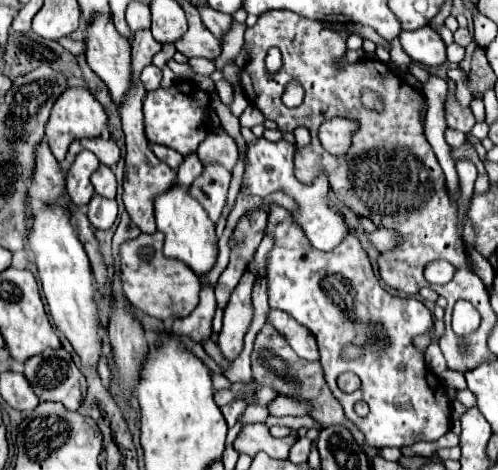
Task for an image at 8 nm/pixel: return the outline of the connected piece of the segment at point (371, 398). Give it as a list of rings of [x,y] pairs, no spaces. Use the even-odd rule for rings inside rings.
[[[272,204],[272,210],[270,210],[270,224],[268,224],[266,232],[270,232],[270,234],[276,238],[276,244],[274,244],[274,248],[272,248],[272,252],[270,252],[270,258],[268,258],[268,276],[266,276],[266,278],[268,278],[268,288],[270,288],[270,290],[268,290],[270,308],[288,312],[298,324],[302,324],[304,328],[308,328],[308,330],[314,334],[314,338],[316,338],[316,342],[318,342],[318,350],[320,350],[320,364],[322,364],[322,368],[324,368],[324,378],[326,378],[326,382],[328,382],[332,394],[340,400],[340,404],[342,404],[344,414],[348,416],[348,420],[352,420],[352,422],[364,432],[366,442],[368,442],[370,446],[376,446],[376,448],[382,448],[382,446],[403,448],[412,446],[412,444],[416,444],[416,442],[420,442],[420,440],[424,440],[424,442],[434,442],[436,438],[440,438],[442,434],[446,434],[446,432],[450,430],[450,400],[448,400],[448,396],[446,396],[446,388],[444,388],[444,386],[440,384],[440,380],[428,370],[428,366],[426,366],[426,362],[424,362],[424,354],[418,352],[418,350],[414,348],[414,344],[412,344],[412,340],[414,340],[416,336],[420,336],[420,334],[424,334],[424,332],[432,332],[432,328],[434,328],[432,312],[430,312],[420,300],[414,300],[414,298],[400,298],[400,296],[394,296],[394,294],[386,292],[386,290],[378,284],[378,278],[374,276],[372,264],[370,264],[370,260],[368,260],[368,254],[362,250],[360,240],[358,240],[356,236],[352,236],[352,234],[348,234],[334,250],[322,252],[322,250],[318,250],[318,248],[314,248],[314,246],[310,244],[310,240],[308,240],[308,238],[304,236],[304,232],[302,232],[302,228],[292,220],[292,214],[290,214],[288,210],[284,210],[282,206],[276,206],[276,204]],[[348,344],[362,346],[362,348],[364,348],[364,356],[362,356],[360,360],[352,360],[352,362],[342,360],[342,358],[340,358],[340,350],[344,350]],[[400,364],[406,364],[406,370],[398,370]],[[346,370],[356,372],[356,374],[360,376],[360,380],[362,380],[360,388],[358,388],[354,394],[346,394],[346,392],[342,392],[342,390],[336,386],[338,374],[342,374],[342,372],[346,372]],[[358,400],[364,400],[364,402],[370,406],[370,412],[368,412],[366,418],[360,418],[358,414],[352,414],[352,404],[358,402]]]

